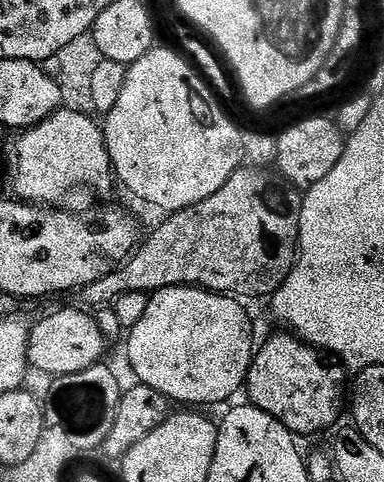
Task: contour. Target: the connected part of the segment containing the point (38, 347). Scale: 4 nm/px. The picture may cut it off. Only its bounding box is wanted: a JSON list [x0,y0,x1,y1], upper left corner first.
[30,308,107,378]

